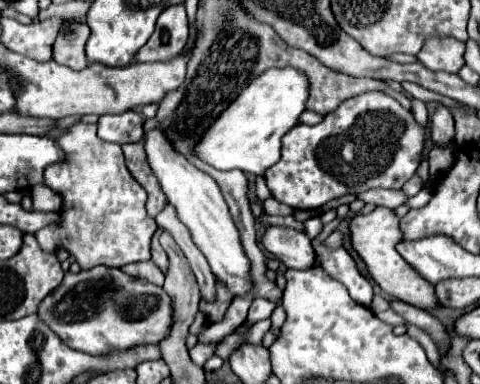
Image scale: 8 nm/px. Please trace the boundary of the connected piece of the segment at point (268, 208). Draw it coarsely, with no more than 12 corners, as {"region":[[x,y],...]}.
{"region":[[275,198],[263,202],[265,214],[269,216],[291,216],[289,206],[277,202]]}

